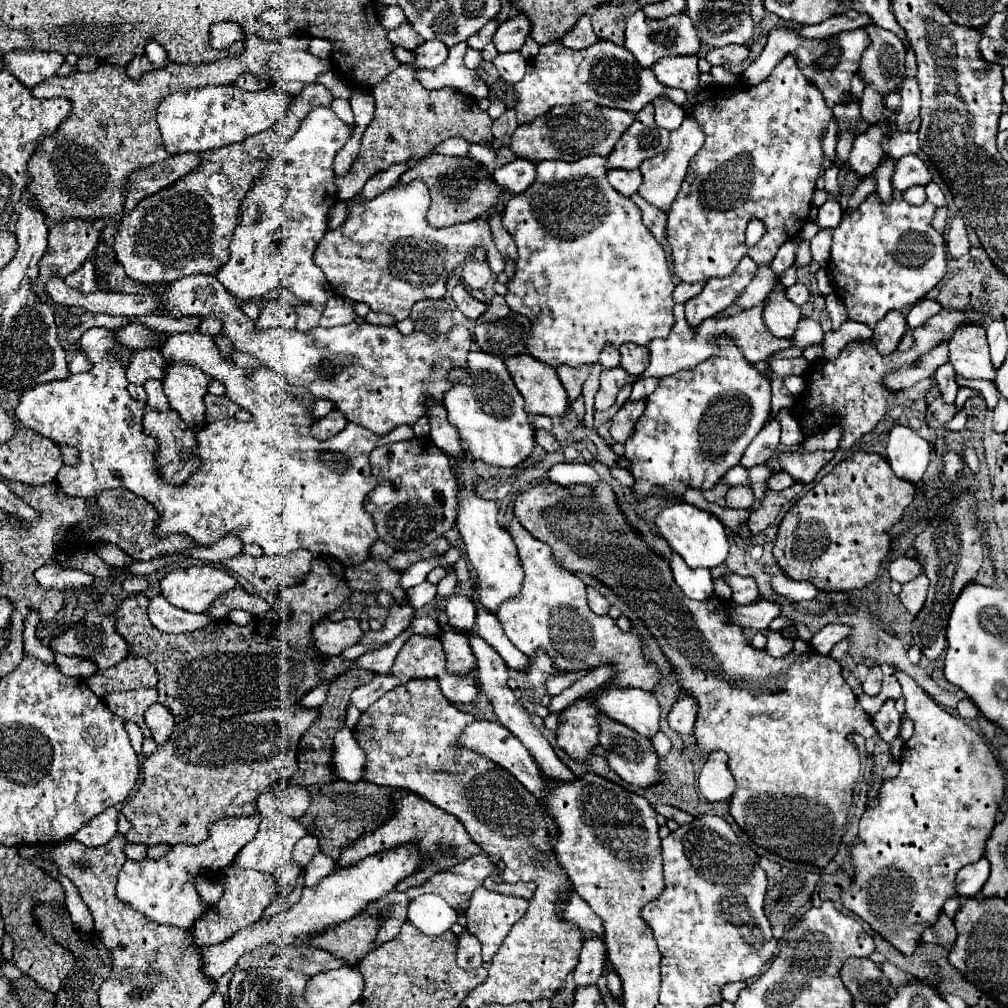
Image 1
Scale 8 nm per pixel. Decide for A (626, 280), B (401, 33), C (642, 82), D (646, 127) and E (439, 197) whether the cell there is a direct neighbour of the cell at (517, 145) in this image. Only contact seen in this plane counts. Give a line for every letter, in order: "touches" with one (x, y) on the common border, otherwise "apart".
A: touches (572, 160)
B: apart
C: touches (577, 104)
D: touches (621, 136)
E: apart

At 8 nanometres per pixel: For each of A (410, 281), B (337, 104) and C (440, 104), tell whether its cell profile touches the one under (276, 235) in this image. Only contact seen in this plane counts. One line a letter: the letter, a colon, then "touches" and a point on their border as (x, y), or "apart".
A: touches (319, 266)
B: touches (340, 117)
C: touches (336, 188)

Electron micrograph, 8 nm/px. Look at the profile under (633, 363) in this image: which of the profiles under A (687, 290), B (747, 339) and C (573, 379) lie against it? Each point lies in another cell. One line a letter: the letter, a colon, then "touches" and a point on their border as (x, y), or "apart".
A: apart
B: touches (648, 362)
C: apart

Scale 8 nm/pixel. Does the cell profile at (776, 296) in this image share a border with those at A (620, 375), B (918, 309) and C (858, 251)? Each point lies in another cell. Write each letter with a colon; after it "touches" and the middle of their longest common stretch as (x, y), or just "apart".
A: apart
B: apart
C: apart

